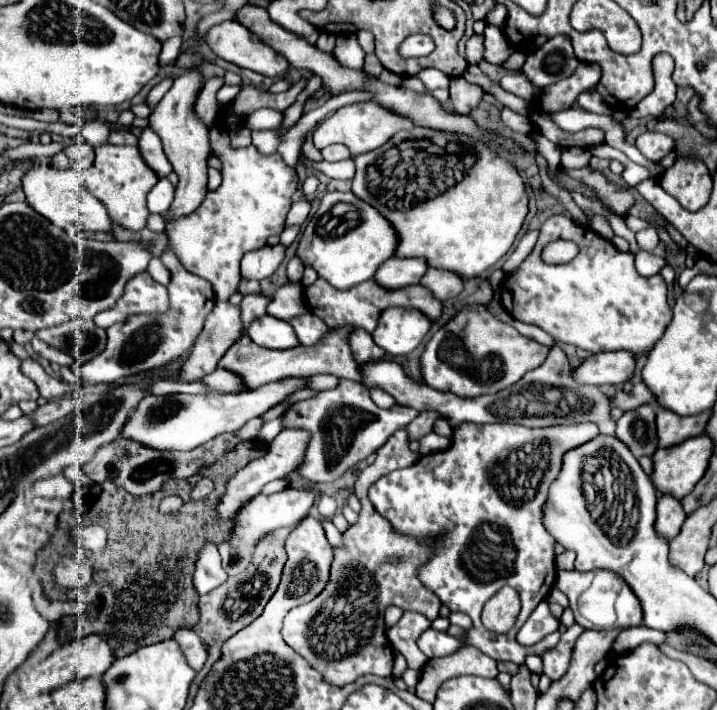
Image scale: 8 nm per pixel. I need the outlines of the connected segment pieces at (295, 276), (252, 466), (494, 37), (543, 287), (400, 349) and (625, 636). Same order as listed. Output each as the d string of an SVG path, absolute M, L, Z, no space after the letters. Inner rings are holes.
M293 257L287 263L287 279L291 283L301 283L301 277L303 277L303 263L299 261L299 257Z
M287 429L287 431L281 431L271 445L267 445L267 453L263 457L257 457L253 461L249 461L243 469L239 469L225 485L225 493L223 497L219 499L217 507L215 507L215 513L219 519L229 519L243 503L247 503L251 497L255 497L259 493L259 489L273 481L273 479L283 479L285 475L289 475L291 471L295 471L299 467L299 463L303 461L303 451L305 451L305 445L309 441L309 435L305 431L295 431L295 429Z
M487 25L487 29L485 29L485 61L499 65L511 55L511 51L513 51L513 47L509 47L503 29Z
M565 215L549 217L541 231L535 249L531 255L519 265L517 271L509 273L505 277L505 287L501 293L501 305L507 313L513 315L515 305L515 319L523 323L531 323L541 327L545 333L549 333L555 341L563 341L569 345L575 345L579 349L585 349L589 353L601 353L601 351L631 351L631 353L647 353L655 341L665 333L669 327L669 321L673 319L673 309L667 303L667 285L661 275L643 277L635 271L633 265L633 253L621 253L613 247L611 241L603 239L601 235L593 233L591 229L585 229L577 225L573 219ZM565 239L579 245L579 255L565 263L565 265L547 265L541 261L541 251L547 243Z
M389 307L381 313L373 341L389 355L411 353L431 329L431 321L417 309Z
M629 627L617 635L617 641L613 643L613 651L617 655L621 655L621 653L627 653L629 649L641 645L643 641L651 641L655 645L665 643L665 633L655 631L655 629L645 629L645 627L633 627L633 629Z

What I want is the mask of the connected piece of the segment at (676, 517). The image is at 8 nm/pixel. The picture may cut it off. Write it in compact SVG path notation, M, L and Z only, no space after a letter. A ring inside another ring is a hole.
M661 495L657 501L657 519L655 519L655 531L659 537L671 541L677 537L683 521L685 521L685 511L681 509L681 503L669 495Z

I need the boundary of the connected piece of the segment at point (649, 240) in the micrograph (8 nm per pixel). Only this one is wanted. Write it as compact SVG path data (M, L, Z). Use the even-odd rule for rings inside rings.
M649 227L649 229L643 229L643 231L637 233L637 245L639 245L639 249L643 249L643 251L653 251L653 249L657 247L657 243L659 243L657 229Z

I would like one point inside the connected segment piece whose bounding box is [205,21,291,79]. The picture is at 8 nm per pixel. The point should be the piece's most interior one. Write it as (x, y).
(230, 40)

